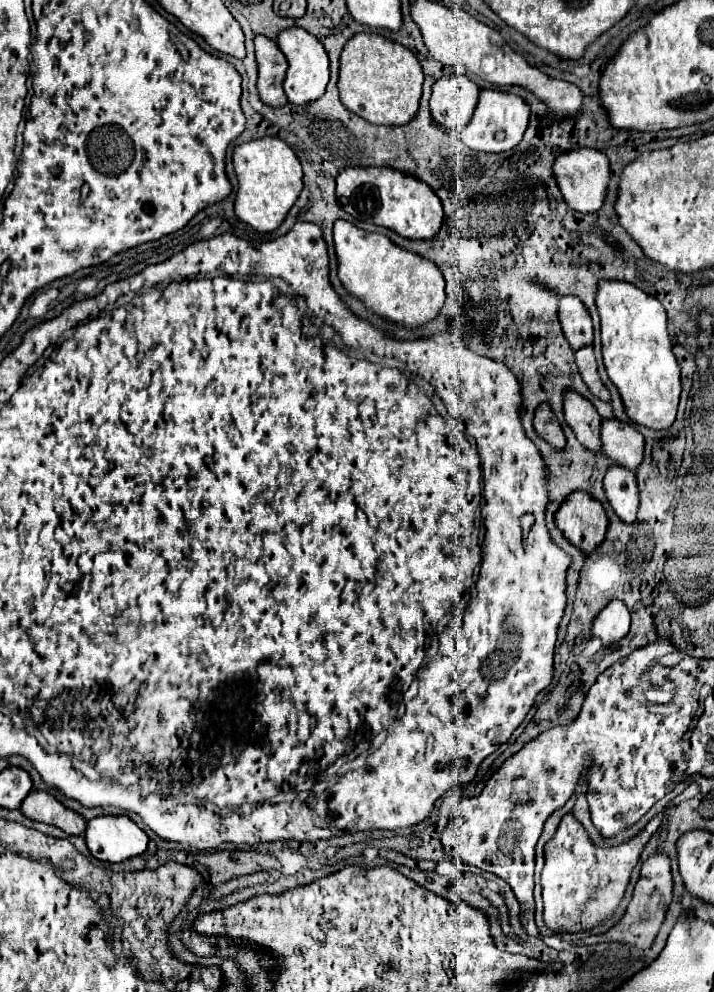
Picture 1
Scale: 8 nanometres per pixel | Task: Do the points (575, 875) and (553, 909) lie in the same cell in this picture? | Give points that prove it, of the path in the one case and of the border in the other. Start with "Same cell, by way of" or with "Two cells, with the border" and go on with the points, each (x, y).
Same cell, by way of (563, 891)

